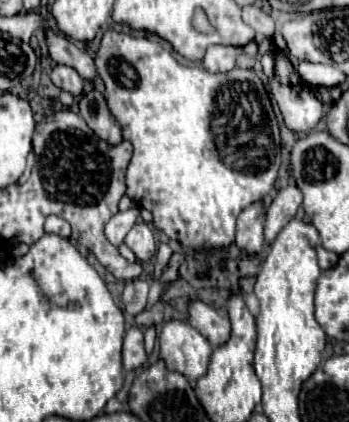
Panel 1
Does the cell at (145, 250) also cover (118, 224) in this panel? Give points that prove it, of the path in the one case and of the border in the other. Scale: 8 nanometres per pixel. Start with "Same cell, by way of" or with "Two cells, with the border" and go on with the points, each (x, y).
Two cells, with the border (124, 243), (127, 233), (129, 233), (129, 231), (133, 228), (133, 225), (135, 225), (135, 223), (138, 222), (138, 220), (140, 219)

